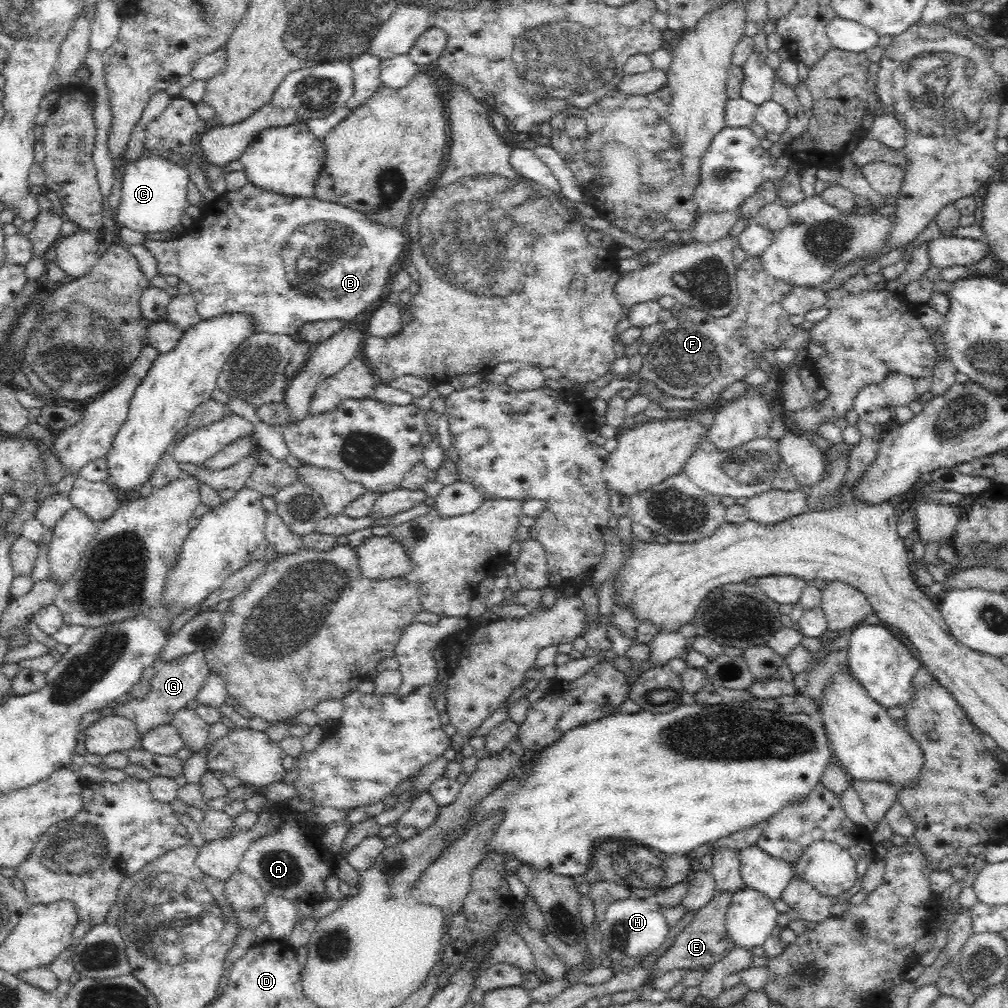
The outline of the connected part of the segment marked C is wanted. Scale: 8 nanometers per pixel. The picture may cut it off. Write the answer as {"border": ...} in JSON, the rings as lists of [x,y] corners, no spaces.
{"border":[[[140,157],[136,162],[126,165],[122,169],[121,201],[114,216],[118,226],[126,226],[139,233],[164,233],[172,230],[180,223],[180,217],[189,206],[186,191],[189,183],[190,169],[178,166],[162,157]]]}

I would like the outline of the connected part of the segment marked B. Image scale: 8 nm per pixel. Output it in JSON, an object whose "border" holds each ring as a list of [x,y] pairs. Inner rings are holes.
{"border":[[[248,182],[237,191],[226,191],[212,203],[206,203],[206,218],[202,222],[202,229],[178,236],[169,242],[162,240],[145,240],[143,246],[154,256],[157,264],[157,274],[160,276],[178,276],[182,282],[190,286],[191,295],[195,300],[195,307],[203,320],[216,318],[224,314],[247,314],[253,320],[253,332],[268,334],[291,335],[298,331],[302,324],[316,323],[325,320],[340,319],[350,321],[366,310],[372,302],[376,302],[382,296],[384,284],[390,278],[390,269],[398,261],[405,246],[406,232],[402,228],[390,228],[377,222],[368,220],[364,214],[352,210],[342,204],[330,204],[320,202],[316,197],[284,196],[274,191],[260,189]]]}

